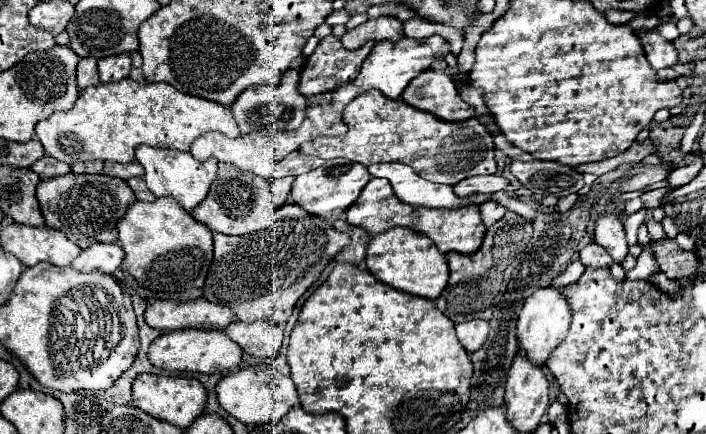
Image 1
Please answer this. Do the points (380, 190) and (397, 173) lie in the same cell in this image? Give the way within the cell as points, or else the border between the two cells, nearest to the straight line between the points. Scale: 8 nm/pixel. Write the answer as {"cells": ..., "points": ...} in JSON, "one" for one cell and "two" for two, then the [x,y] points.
{"cells":"two","points":[[373,177],[387,178],[394,189],[394,194],[401,203],[409,204],[413,207],[433,209]]}

